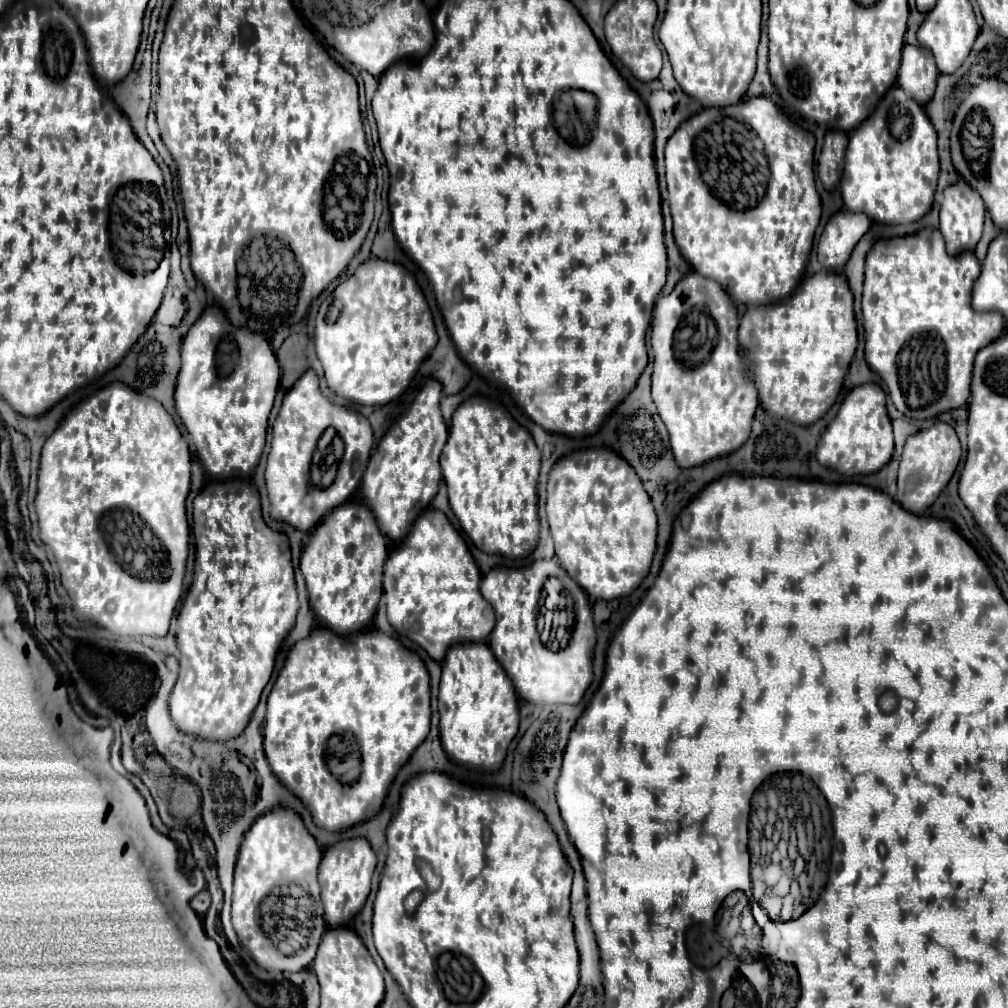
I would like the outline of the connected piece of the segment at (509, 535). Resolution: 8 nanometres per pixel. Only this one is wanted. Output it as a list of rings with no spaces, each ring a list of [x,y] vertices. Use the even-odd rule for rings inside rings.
[[[472,396],[470,400],[466,400],[464,404],[458,406],[458,410],[454,412],[454,418],[452,418],[452,426],[450,426],[450,436],[448,436],[448,442],[440,454],[440,466],[442,466],[442,474],[444,474],[444,482],[448,486],[448,498],[450,498],[450,506],[452,506],[452,512],[456,514],[456,518],[460,520],[460,526],[462,530],[470,536],[470,540],[474,542],[474,546],[486,554],[500,554],[500,556],[506,556],[506,558],[526,558],[534,552],[536,544],[538,544],[538,534],[540,534],[540,522],[538,522],[538,498],[536,498],[536,482],[538,482],[538,472],[540,472],[540,450],[536,448],[532,436],[528,436],[530,432],[526,428],[522,428],[504,408],[498,408],[498,406],[492,406],[488,404],[484,398],[480,396]]]

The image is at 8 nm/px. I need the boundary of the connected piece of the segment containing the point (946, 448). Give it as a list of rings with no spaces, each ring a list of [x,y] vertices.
[[[936,422],[932,428],[910,436],[904,444],[904,452],[898,468],[898,492],[894,500],[912,514],[918,516],[924,514],[924,510],[934,504],[934,500],[940,496],[944,486],[954,476],[960,456],[962,456],[962,448],[958,436],[954,428],[948,426],[946,422]]]

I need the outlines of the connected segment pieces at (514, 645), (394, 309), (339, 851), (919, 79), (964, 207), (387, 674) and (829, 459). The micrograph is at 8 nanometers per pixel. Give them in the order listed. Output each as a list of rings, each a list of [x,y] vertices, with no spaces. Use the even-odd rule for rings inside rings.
[[[538,560],[532,566],[528,566],[526,570],[504,570],[504,568],[490,570],[482,578],[480,592],[492,604],[492,608],[496,612],[496,626],[490,634],[490,650],[494,652],[496,660],[500,662],[500,666],[504,668],[508,678],[512,680],[518,696],[532,704],[578,704],[582,700],[586,688],[592,682],[592,652],[596,646],[592,608],[590,608],[590,602],[588,602],[588,596],[584,594],[584,590],[580,590],[580,586],[576,586],[576,582],[572,578],[568,578],[566,570],[562,570],[554,560]],[[550,576],[558,578],[560,582],[566,582],[564,588],[574,599],[575,628],[573,625],[570,644],[558,652],[552,652],[546,646],[542,646],[538,630],[536,630],[536,608],[538,608],[538,600],[540,600],[540,590],[542,590],[544,578],[550,578]]]
[[[374,256],[358,266],[354,276],[336,286],[336,290],[322,302],[316,316],[314,344],[326,374],[328,388],[334,394],[362,406],[384,406],[396,400],[408,388],[410,380],[430,350],[436,346],[436,342],[438,336],[414,276],[406,272],[404,266]]]
[[[366,838],[342,840],[324,852],[320,862],[320,886],[322,886],[322,904],[324,904],[324,918],[328,926],[338,928],[350,922],[366,904],[372,886],[372,874],[376,868],[376,854],[370,848]]]
[[[904,46],[898,72],[898,86],[922,106],[932,100],[938,80],[938,68],[930,50],[920,46]]]
[[[964,180],[944,190],[940,208],[940,232],[946,240],[950,256],[958,256],[966,250],[974,250],[984,228],[986,208],[976,190]]]
[[[314,628],[308,638],[296,642],[284,668],[268,696],[264,720],[264,754],[282,786],[308,806],[318,828],[340,832],[358,822],[372,820],[388,794],[398,770],[408,762],[412,752],[424,742],[430,730],[430,686],[424,662],[406,650],[396,638],[380,632],[356,632],[352,636],[332,634],[328,628]],[[354,732],[362,756],[362,774],[354,786],[340,784],[324,764],[326,742],[332,734]]]
[[[878,384],[856,386],[842,402],[836,418],[828,424],[816,450],[822,466],[832,468],[844,476],[872,474],[888,464],[894,450],[892,424],[886,412],[886,394]]]

